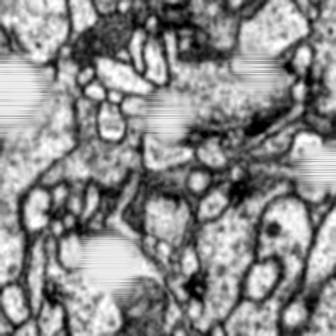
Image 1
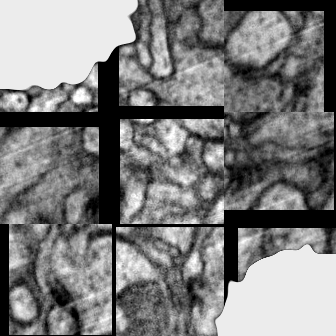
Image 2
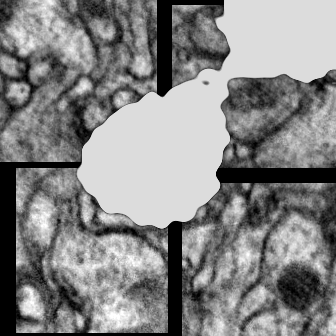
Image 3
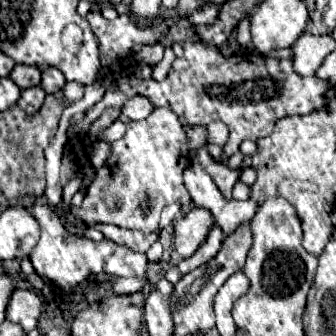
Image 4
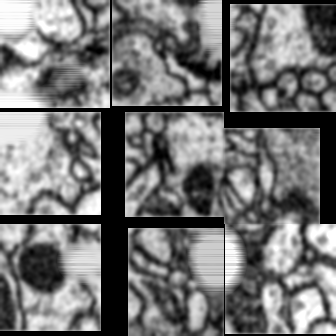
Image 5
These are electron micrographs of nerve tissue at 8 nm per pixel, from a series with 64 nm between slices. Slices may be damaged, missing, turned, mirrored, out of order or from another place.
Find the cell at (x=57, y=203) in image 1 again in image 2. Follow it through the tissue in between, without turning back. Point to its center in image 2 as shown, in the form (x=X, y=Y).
(x=42, y=264)

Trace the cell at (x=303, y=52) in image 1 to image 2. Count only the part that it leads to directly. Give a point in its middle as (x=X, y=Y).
(x=295, y=66)

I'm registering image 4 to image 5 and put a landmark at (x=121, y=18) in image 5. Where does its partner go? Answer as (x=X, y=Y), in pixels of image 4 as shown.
(x=212, y=24)

